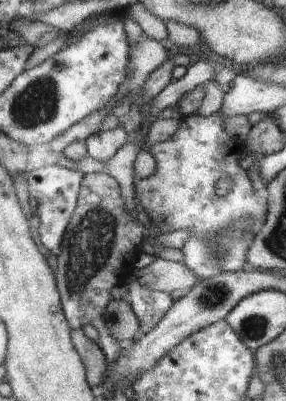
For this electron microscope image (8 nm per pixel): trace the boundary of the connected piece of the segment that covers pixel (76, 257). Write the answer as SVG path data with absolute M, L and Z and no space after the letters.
M103 173L83 175L79 203L63 235L63 251L57 257L56 283L59 284L70 328L82 329L88 323L99 332L99 344L108 370L115 369L116 361L127 344L110 336L104 324L104 309L111 300L110 289L132 279L138 269L136 265L144 226L127 212L114 177Z

